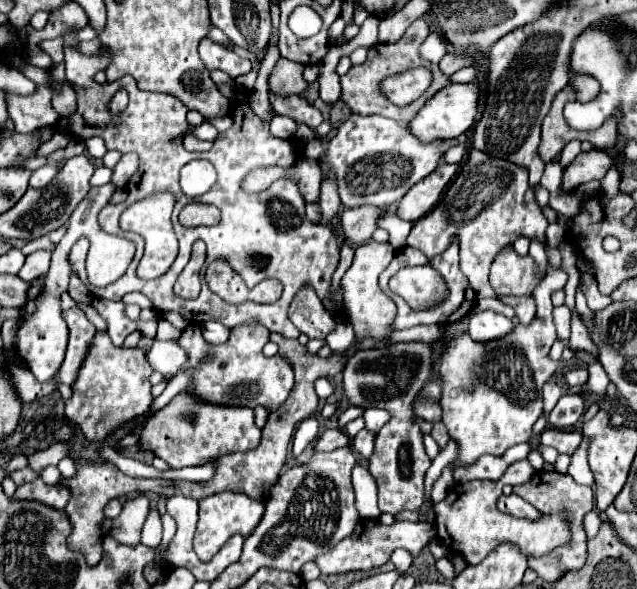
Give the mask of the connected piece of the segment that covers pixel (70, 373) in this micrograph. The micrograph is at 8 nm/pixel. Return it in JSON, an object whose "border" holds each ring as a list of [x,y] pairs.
{"border":[[[72,307],[64,311],[64,321],[68,323],[68,329],[70,329],[70,341],[68,341],[66,359],[58,371],[58,377],[62,383],[72,385],[76,379],[76,371],[84,359],[84,351],[88,349],[88,343],[92,341],[92,335],[96,333],[96,329],[80,307]]]}

